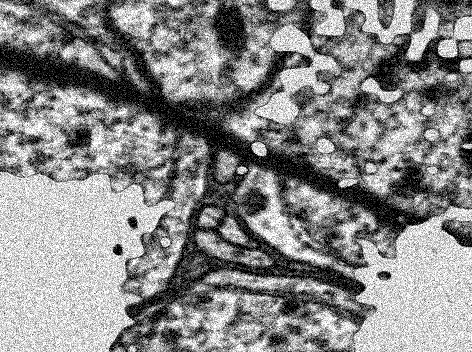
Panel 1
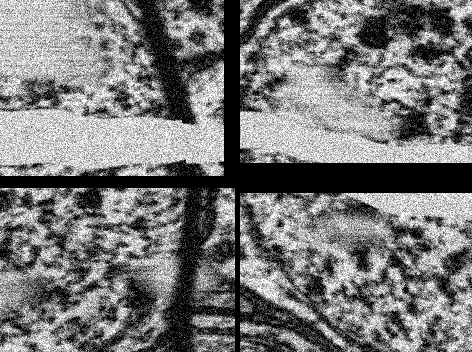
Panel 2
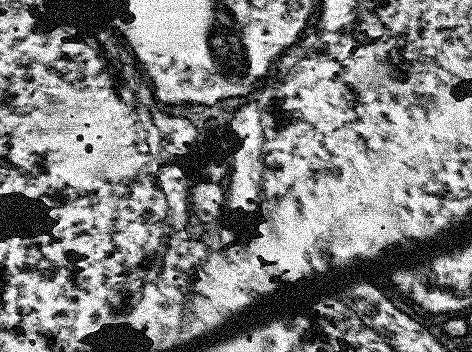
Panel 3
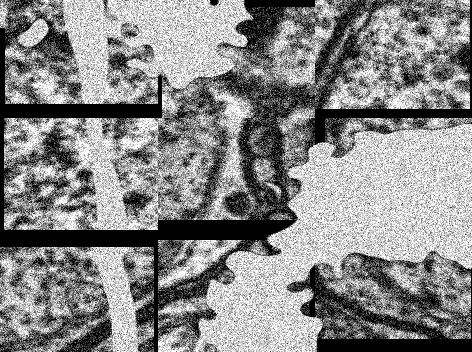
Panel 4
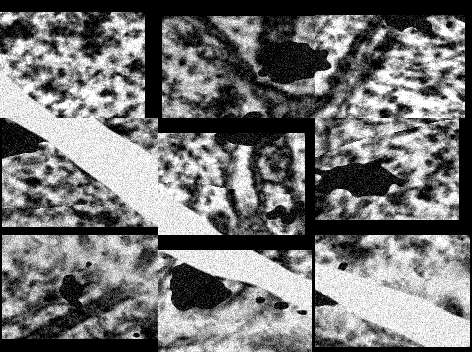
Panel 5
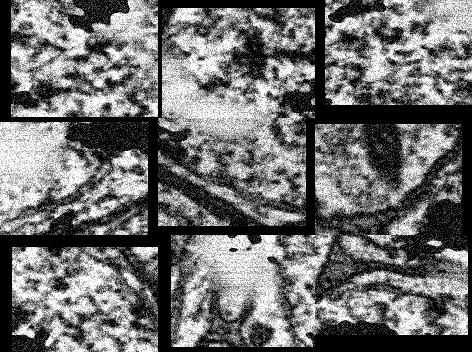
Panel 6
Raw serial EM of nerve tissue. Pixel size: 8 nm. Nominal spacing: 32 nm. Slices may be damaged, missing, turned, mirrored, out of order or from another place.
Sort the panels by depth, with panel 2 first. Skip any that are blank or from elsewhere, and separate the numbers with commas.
2, 1, 4, 6, 5, 3

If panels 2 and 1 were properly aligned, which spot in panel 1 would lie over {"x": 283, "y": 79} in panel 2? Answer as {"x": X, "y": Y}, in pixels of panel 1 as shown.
{"x": 294, "y": 137}

